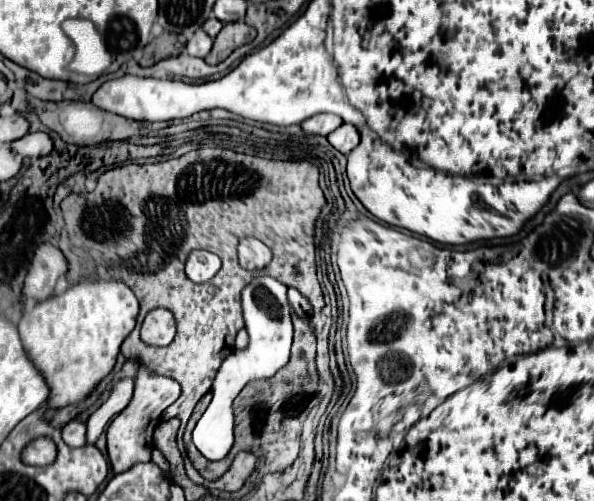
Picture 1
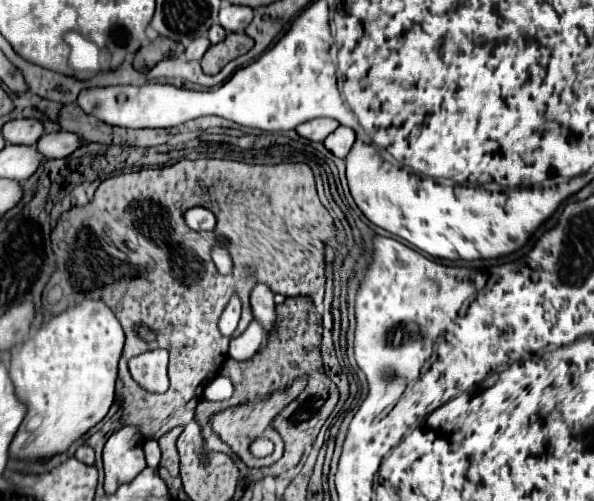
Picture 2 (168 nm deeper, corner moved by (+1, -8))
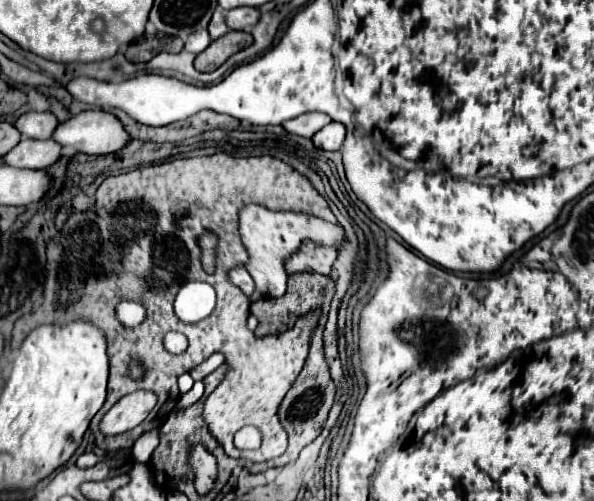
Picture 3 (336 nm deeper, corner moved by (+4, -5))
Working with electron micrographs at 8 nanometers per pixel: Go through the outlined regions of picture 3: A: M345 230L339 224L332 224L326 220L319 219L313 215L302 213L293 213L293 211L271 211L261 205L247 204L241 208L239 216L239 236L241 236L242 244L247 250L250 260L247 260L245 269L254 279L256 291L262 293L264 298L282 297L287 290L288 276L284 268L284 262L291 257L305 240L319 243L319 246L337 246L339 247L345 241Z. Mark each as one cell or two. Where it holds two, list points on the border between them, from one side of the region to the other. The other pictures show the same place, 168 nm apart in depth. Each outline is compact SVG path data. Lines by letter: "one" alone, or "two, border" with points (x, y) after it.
A: one

